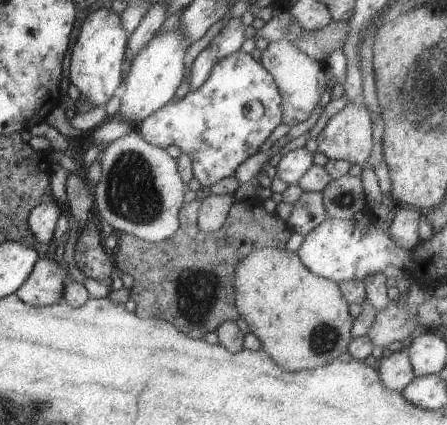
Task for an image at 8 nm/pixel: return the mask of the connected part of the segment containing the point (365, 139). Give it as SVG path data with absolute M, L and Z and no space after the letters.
M360 101L349 102L328 119L315 141L316 151L323 153L327 159L343 160L351 165L356 163L363 168L373 147L369 110Z

